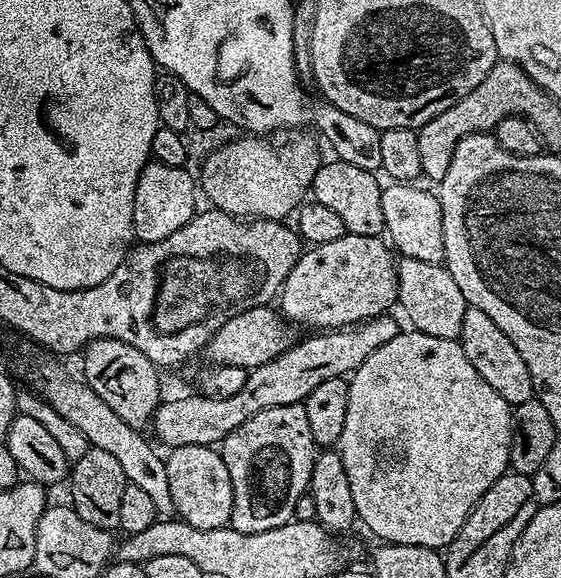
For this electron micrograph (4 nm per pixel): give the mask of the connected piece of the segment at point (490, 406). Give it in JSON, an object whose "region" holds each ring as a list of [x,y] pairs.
{"region":[[[413,329],[370,352],[350,375],[348,391],[350,404],[338,453],[350,480],[357,519],[384,544],[447,548],[486,488],[509,469],[514,414],[508,402],[478,376],[457,339],[442,340]]]}

